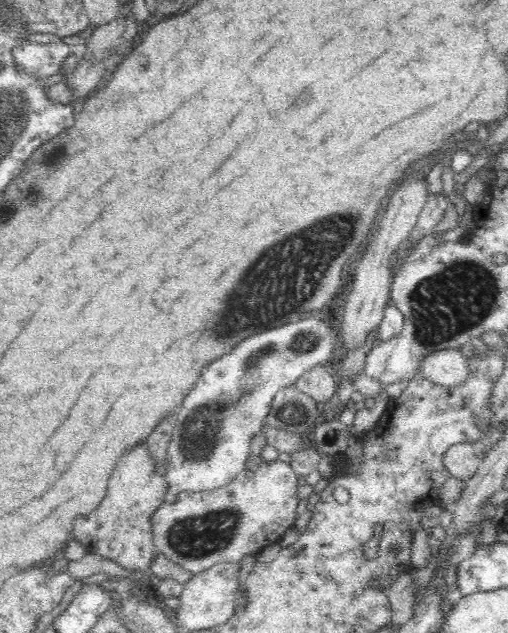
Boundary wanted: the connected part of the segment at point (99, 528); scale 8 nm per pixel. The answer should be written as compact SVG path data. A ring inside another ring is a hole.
M134 446L120 458L110 478L108 494L97 509L75 518L71 538L78 540L86 553L94 552L113 560L125 572L132 570L138 575L148 575L150 564L159 552L153 543L152 514L167 500L167 491L167 481L156 471L156 461L148 446Z

